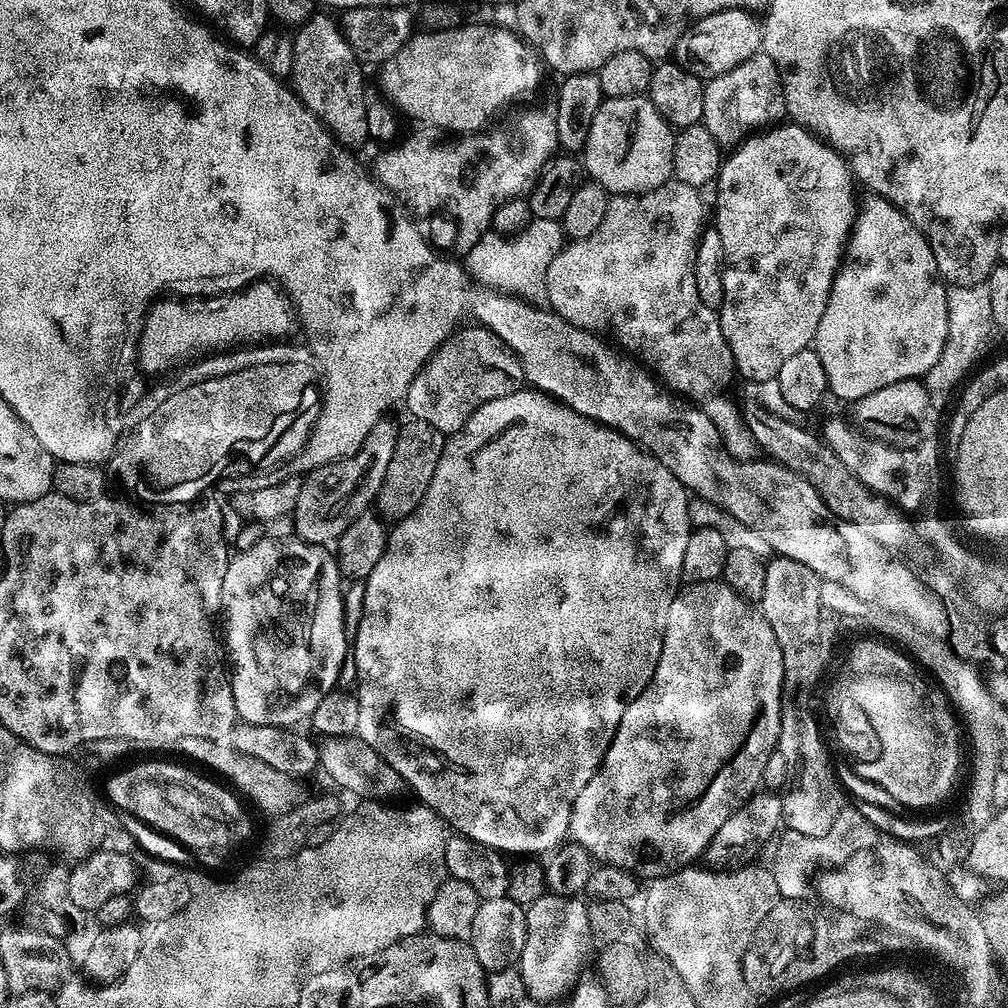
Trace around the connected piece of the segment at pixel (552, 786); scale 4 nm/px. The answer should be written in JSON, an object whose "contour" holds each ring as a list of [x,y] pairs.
{"contour":[[[525,386],[518,392],[511,392],[502,398],[494,398],[494,402],[486,402],[470,414],[468,421],[462,426],[462,430],[451,433],[445,439],[444,449],[438,458],[438,466],[434,466],[434,476],[430,478],[430,484],[426,486],[426,494],[422,494],[422,502],[406,518],[395,521],[394,527],[388,534],[388,545],[370,570],[364,585],[364,605],[362,606],[362,618],[354,639],[350,644],[350,659],[356,664],[356,683],[354,695],[358,698],[358,730],[356,735],[364,740],[383,760],[403,778],[409,789],[416,791],[416,796],[425,808],[432,808],[444,820],[453,833],[465,836],[471,840],[480,840],[487,828],[492,828],[491,847],[501,854],[507,852],[520,852],[516,854],[540,854],[536,852],[551,853],[565,843],[570,826],[570,814],[574,806],[574,798],[582,794],[586,782],[594,778],[594,774],[600,768],[602,758],[610,746],[610,742],[616,733],[618,722],[622,722],[622,714],[626,714],[626,706],[646,690],[650,678],[654,678],[654,670],[658,666],[658,658],[662,658],[662,642],[666,634],[666,614],[670,614],[670,602],[674,602],[676,593],[681,587],[682,581],[682,558],[686,555],[686,542],[692,533],[692,523],[688,513],[688,501],[690,493],[662,462],[658,462],[652,455],[645,452],[635,440],[616,432],[613,428],[607,428],[605,424],[599,424],[596,420],[586,418],[578,414],[570,406],[566,406],[556,397],[547,392],[533,390]]]}

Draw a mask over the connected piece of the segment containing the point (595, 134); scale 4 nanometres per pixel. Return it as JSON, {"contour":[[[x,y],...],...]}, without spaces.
{"contour":[[[647,95],[627,96],[626,98],[605,99],[600,105],[594,122],[590,122],[590,138],[582,153],[582,168],[595,183],[601,184],[612,196],[639,196],[673,179],[672,159],[676,137],[671,124],[667,124],[658,110],[648,100]]]}

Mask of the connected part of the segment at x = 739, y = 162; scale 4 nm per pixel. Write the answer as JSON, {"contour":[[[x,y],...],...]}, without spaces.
{"contour":[[[784,122],[779,126],[761,130],[744,140],[743,143],[737,145],[723,157],[720,174],[714,181],[714,189],[716,188],[716,220],[714,220],[714,226],[718,230],[718,238],[722,238],[722,254],[724,255],[724,301],[718,309],[718,315],[722,334],[730,346],[735,371],[739,375],[741,372],[753,385],[774,380],[778,370],[782,370],[782,365],[793,354],[798,354],[798,350],[809,347],[816,339],[818,322],[822,320],[829,290],[832,288],[832,279],[842,259],[842,247],[846,242],[847,234],[854,219],[852,184],[854,185],[854,177],[847,160],[831,144],[821,140],[819,136],[809,132],[801,124]]]}

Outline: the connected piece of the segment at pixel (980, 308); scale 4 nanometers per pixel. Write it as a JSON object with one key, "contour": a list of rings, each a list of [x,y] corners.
{"contour":[[[987,283],[974,286],[951,285],[946,298],[946,314],[948,315],[946,346],[942,346],[938,362],[934,362],[934,366],[930,366],[930,370],[922,377],[924,389],[928,391],[930,398],[937,402],[943,402],[948,395],[951,397],[965,383],[966,377],[977,367],[976,355],[989,343],[994,325],[990,314],[990,290]]]}

